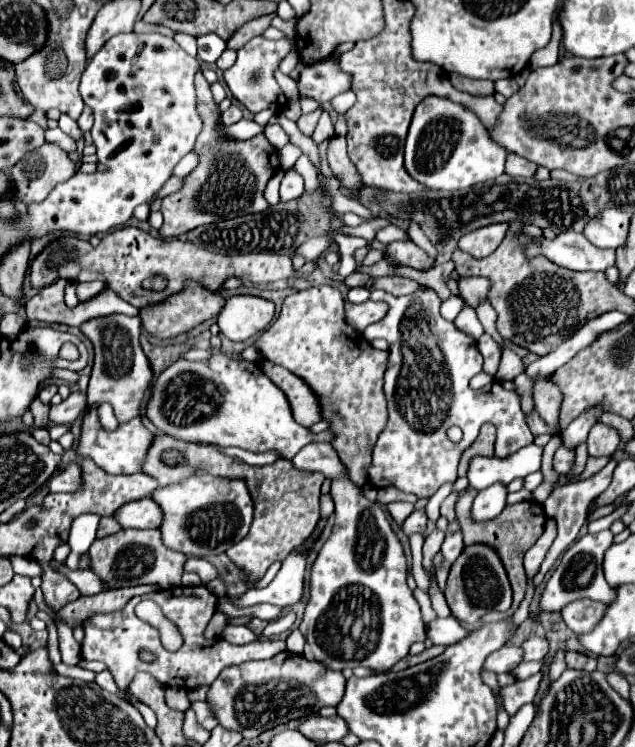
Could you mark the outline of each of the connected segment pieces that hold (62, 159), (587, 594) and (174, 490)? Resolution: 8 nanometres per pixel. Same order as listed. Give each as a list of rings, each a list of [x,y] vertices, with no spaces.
[[[44,143],[18,161],[10,173],[18,187],[18,199],[24,205],[32,205],[44,201],[58,183],[68,181],[76,173],[76,165],[68,159],[66,151]]]
[[[607,529],[596,535],[588,533],[588,535],[580,537],[572,547],[568,547],[568,551],[558,559],[558,565],[552,571],[550,579],[546,581],[546,587],[538,599],[538,609],[556,613],[576,599],[592,599],[592,601],[602,601],[602,603],[610,605],[616,599],[616,591],[604,579],[602,559],[604,559],[606,549],[612,545],[613,539],[614,535]]]
[[[194,475],[176,485],[156,489],[152,499],[164,509],[164,525],[160,525],[162,541],[188,557],[226,553],[228,547],[242,541],[254,519],[254,503],[250,491],[240,479]]]

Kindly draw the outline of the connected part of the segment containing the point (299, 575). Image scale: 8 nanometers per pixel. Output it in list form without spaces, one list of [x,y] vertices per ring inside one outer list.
[[[294,549],[284,561],[282,569],[274,577],[274,581],[264,589],[253,588],[240,597],[228,596],[240,608],[259,603],[270,603],[278,607],[292,607],[304,595],[304,575],[306,575],[306,549]]]

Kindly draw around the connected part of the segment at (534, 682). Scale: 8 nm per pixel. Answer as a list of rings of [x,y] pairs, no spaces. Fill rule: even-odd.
[[[536,673],[534,677],[526,679],[526,681],[516,681],[510,687],[502,687],[502,697],[504,697],[504,705],[506,705],[506,713],[512,717],[516,715],[516,711],[524,705],[534,701],[534,695],[538,691],[538,683],[542,679],[542,673]]]

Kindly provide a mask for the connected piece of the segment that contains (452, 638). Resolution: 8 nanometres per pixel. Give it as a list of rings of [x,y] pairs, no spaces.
[[[446,617],[446,619],[436,619],[428,625],[428,639],[434,645],[454,645],[456,641],[464,639],[468,635],[468,631],[454,619],[454,617]]]

